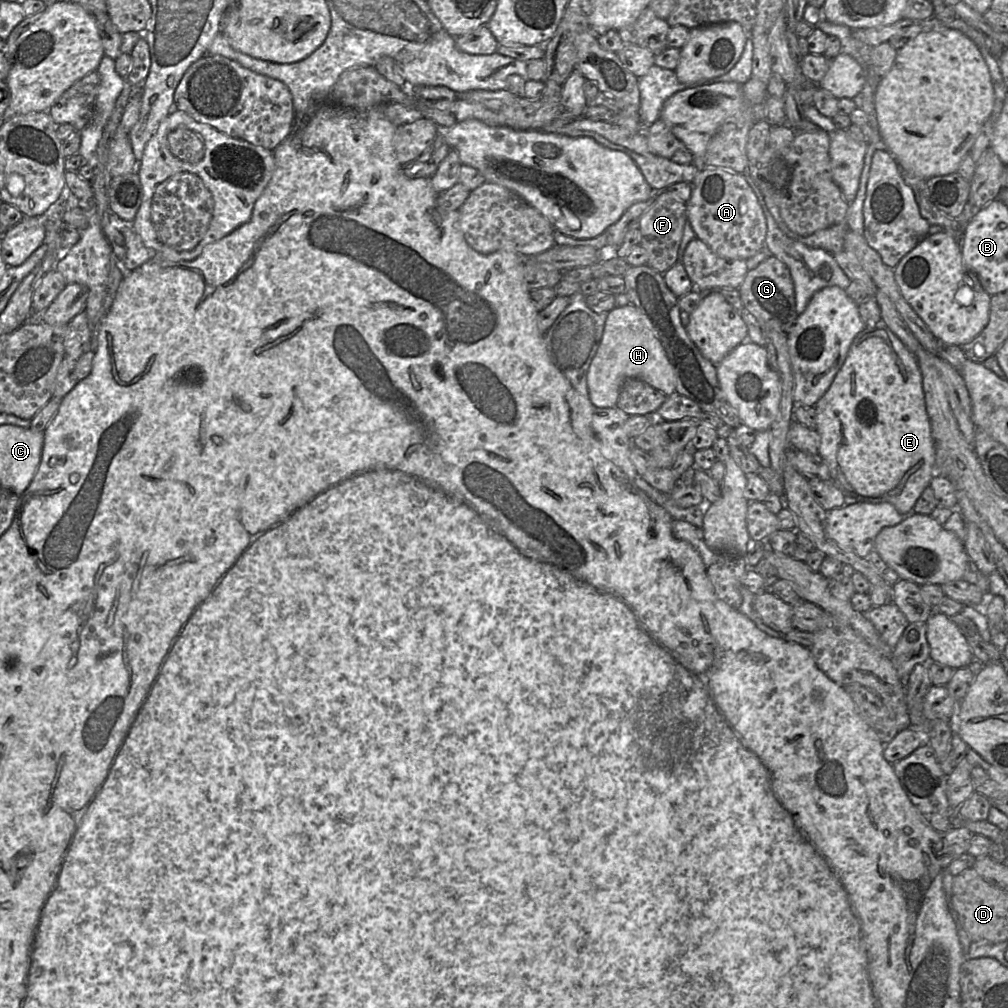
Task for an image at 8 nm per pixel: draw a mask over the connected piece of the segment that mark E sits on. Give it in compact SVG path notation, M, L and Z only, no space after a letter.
M883 323L874 327L865 327L852 342L847 357L836 374L833 382L824 395L815 404L816 409L816 430L821 438L819 454L826 461L832 480L839 488L859 502L891 503L899 513L906 516L913 512L915 503L926 487L930 485L935 476L935 441L931 432L930 420L926 411L922 374L916 358L906 348L902 341Z

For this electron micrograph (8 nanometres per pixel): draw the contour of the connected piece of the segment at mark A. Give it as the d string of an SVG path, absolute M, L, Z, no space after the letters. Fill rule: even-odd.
M705 168L692 182L691 197L687 202L687 220L696 238L702 240L716 255L729 259L746 260L765 247L766 219L763 209L745 176L724 168Z

